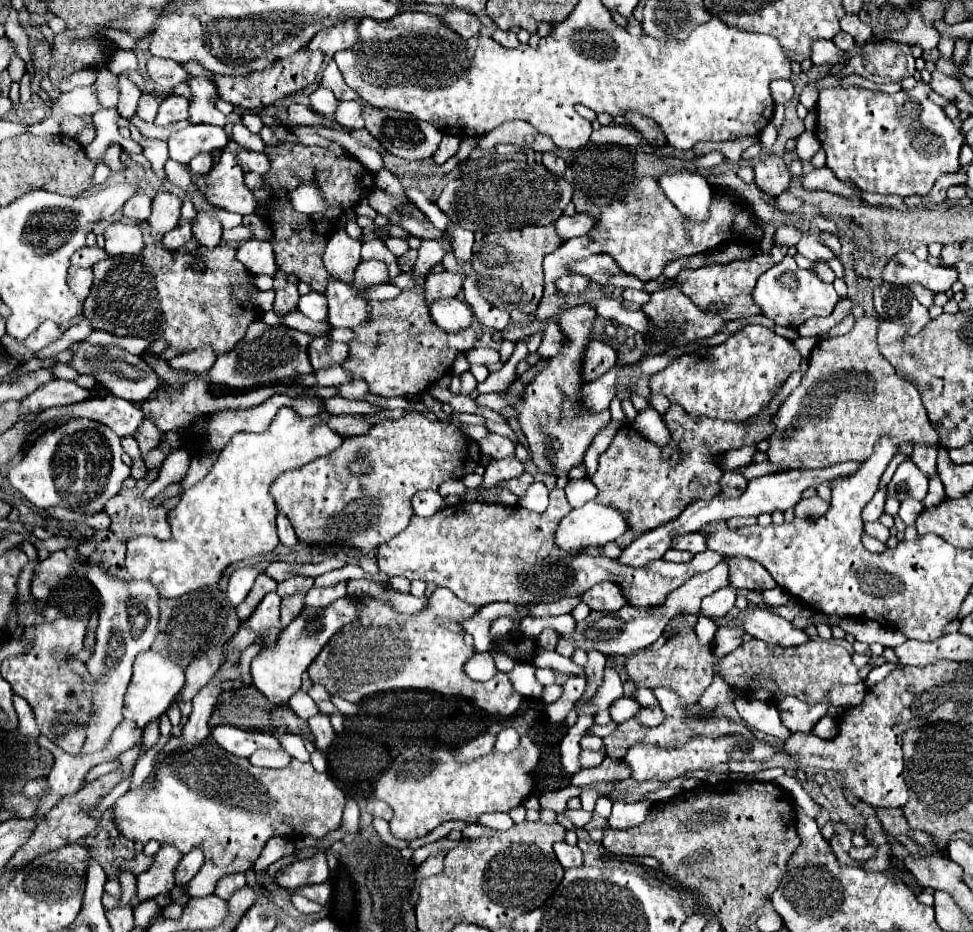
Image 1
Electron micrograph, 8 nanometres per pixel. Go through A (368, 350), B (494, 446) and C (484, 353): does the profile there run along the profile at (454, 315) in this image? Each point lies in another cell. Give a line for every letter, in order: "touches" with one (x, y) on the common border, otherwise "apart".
A: touches (442, 327)
B: apart
C: apart

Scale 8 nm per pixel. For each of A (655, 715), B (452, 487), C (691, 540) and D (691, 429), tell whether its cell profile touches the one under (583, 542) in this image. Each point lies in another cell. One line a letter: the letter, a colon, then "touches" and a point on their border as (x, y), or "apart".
A: apart
B: apart
C: apart
D: touches (617, 509)

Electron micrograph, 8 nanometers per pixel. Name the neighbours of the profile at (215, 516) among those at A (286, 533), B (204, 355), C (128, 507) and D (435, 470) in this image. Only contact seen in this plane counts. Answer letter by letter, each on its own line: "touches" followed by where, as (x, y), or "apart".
A: touches (276, 527)
B: apart
C: touches (154, 535)
D: touches (298, 467)

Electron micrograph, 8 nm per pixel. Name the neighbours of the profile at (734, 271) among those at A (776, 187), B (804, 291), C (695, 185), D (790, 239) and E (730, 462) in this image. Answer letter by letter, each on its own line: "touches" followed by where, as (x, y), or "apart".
A: apart
B: touches (757, 280)
C: apart
D: touches (781, 244)
E: apart

